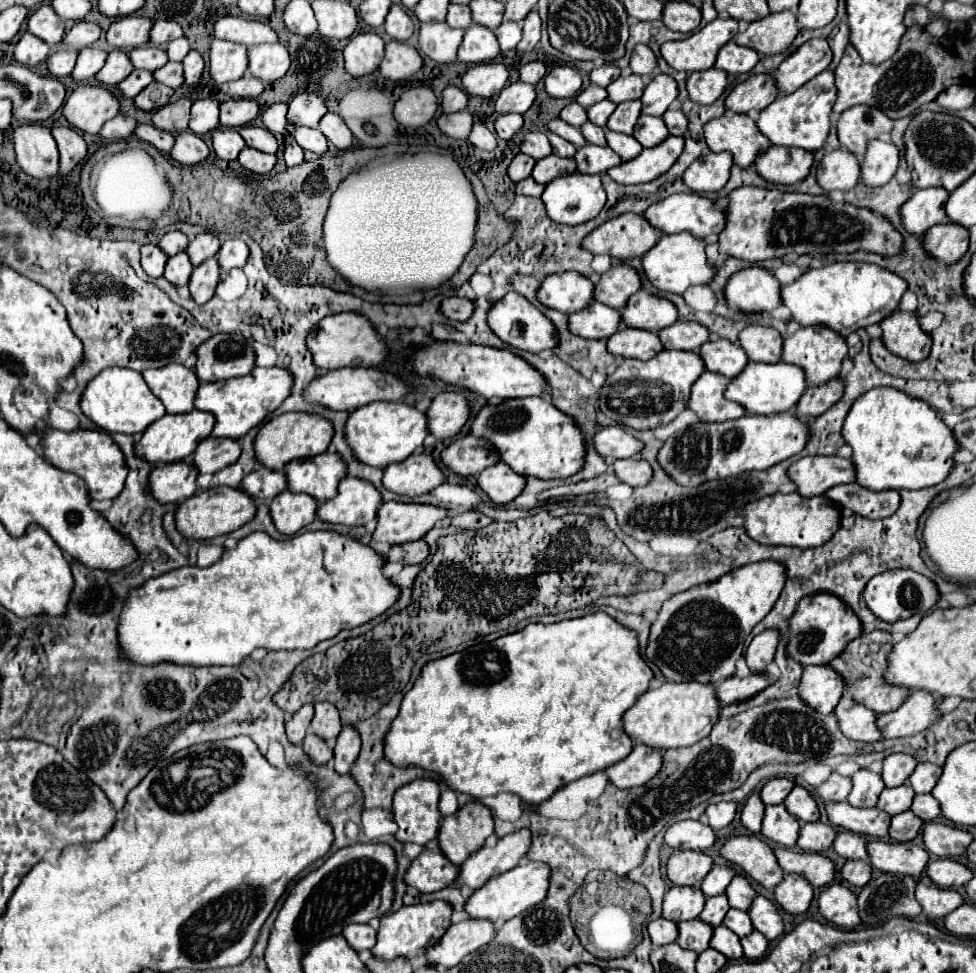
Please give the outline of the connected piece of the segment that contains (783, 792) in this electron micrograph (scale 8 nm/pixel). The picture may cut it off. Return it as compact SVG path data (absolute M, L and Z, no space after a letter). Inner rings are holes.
M771 778L759 792L759 798L765 806L783 804L783 798L793 790L793 782L787 778Z

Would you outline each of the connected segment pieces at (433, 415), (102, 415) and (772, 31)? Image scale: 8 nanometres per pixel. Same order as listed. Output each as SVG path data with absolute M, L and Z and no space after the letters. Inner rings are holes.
M441 392L425 412L427 430L437 440L455 438L469 418L469 402L461 392Z
M121 366L105 368L101 374L97 374L93 380L89 380L79 406L81 406L81 412L91 422L95 422L99 428L103 428L109 434L121 432L121 434L139 436L151 422L163 418L163 414L165 414L161 400L157 400L155 394L149 390L143 376L135 370L121 368Z
M783 10L777 14L769 14L761 20L749 24L745 32L739 32L735 42L739 46L747 46L763 56L775 56L789 48L793 38L797 36L797 18L793 12Z

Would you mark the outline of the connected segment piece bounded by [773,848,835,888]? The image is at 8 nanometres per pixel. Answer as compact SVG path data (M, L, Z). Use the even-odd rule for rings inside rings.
M775 848L773 852L781 870L805 876L813 888L821 888L835 878L835 866L823 854L793 852L789 848Z

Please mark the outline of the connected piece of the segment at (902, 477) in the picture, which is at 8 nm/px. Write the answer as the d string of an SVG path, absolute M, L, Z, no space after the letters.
M873 388L857 398L843 422L843 438L853 448L857 482L873 492L921 490L943 482L953 468L957 442L939 414L917 398L895 388Z

